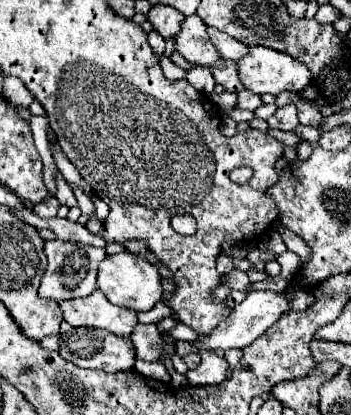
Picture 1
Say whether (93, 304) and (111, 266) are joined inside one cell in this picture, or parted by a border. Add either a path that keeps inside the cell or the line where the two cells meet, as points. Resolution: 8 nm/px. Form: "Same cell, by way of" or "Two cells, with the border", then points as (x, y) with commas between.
Two cells, with the border (97, 288), (102, 291), (110, 303), (124, 309), (131, 309), (137, 314)

